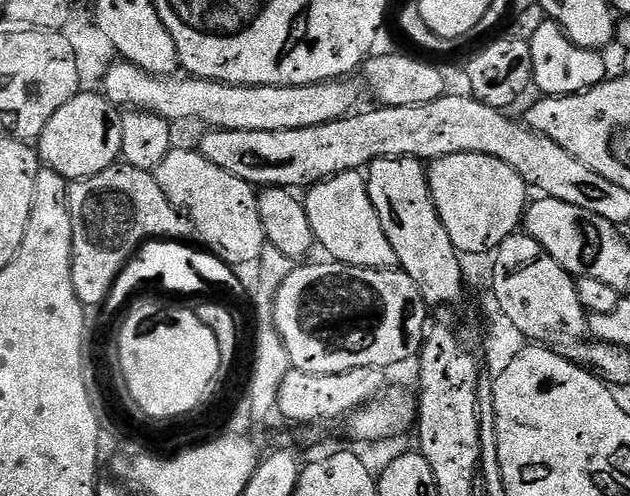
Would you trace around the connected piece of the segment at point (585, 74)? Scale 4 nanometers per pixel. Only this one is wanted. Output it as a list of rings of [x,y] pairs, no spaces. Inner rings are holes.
[[[542,20],[542,23],[534,30],[534,35],[529,35],[530,51],[532,52],[532,72],[534,80],[533,89],[542,96],[565,96],[567,94],[581,94],[583,90],[591,90],[599,86],[601,82],[607,81],[606,62],[603,55],[597,50],[585,50],[580,48],[569,38],[557,22]]]

